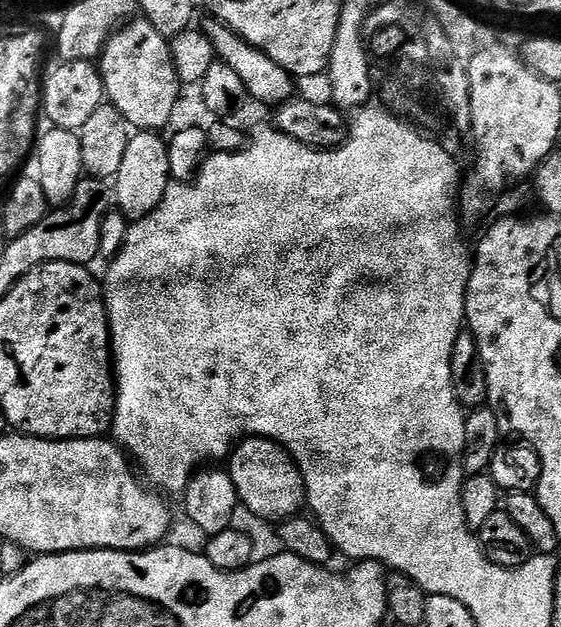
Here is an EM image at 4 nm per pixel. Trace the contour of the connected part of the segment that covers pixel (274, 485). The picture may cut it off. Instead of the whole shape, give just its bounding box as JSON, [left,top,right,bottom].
[226,436,305,524]

